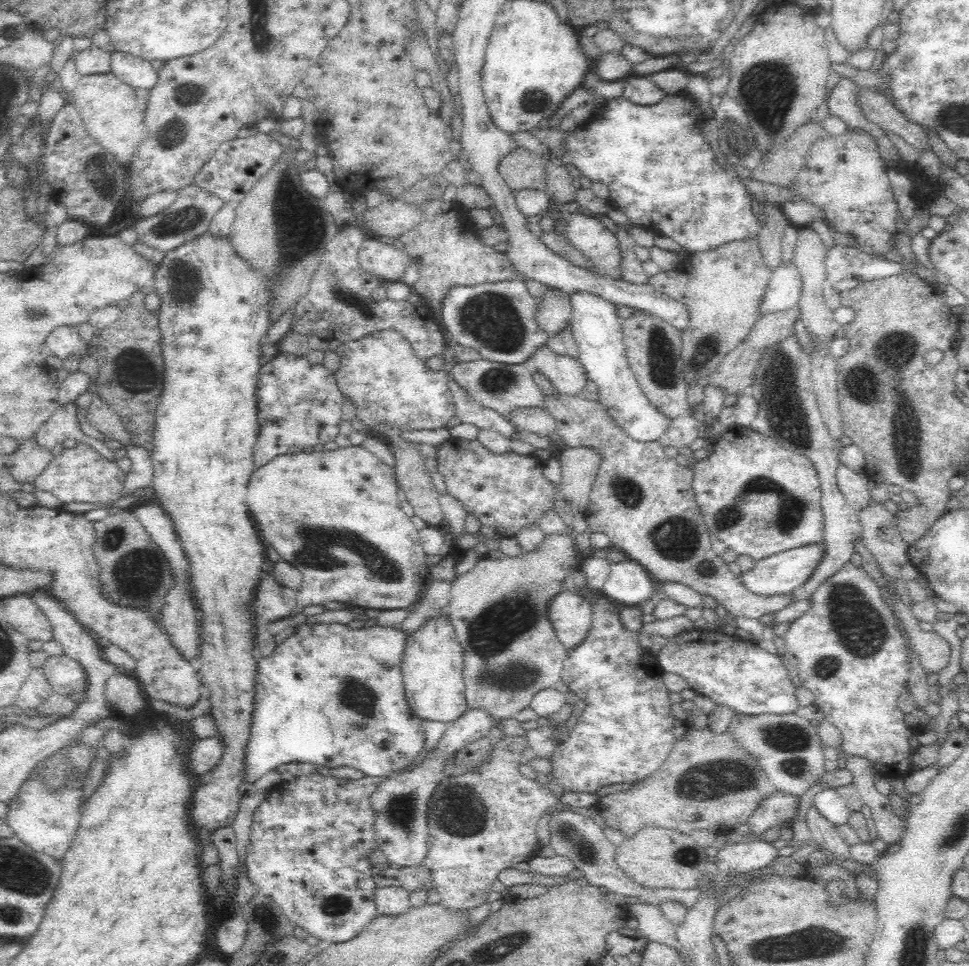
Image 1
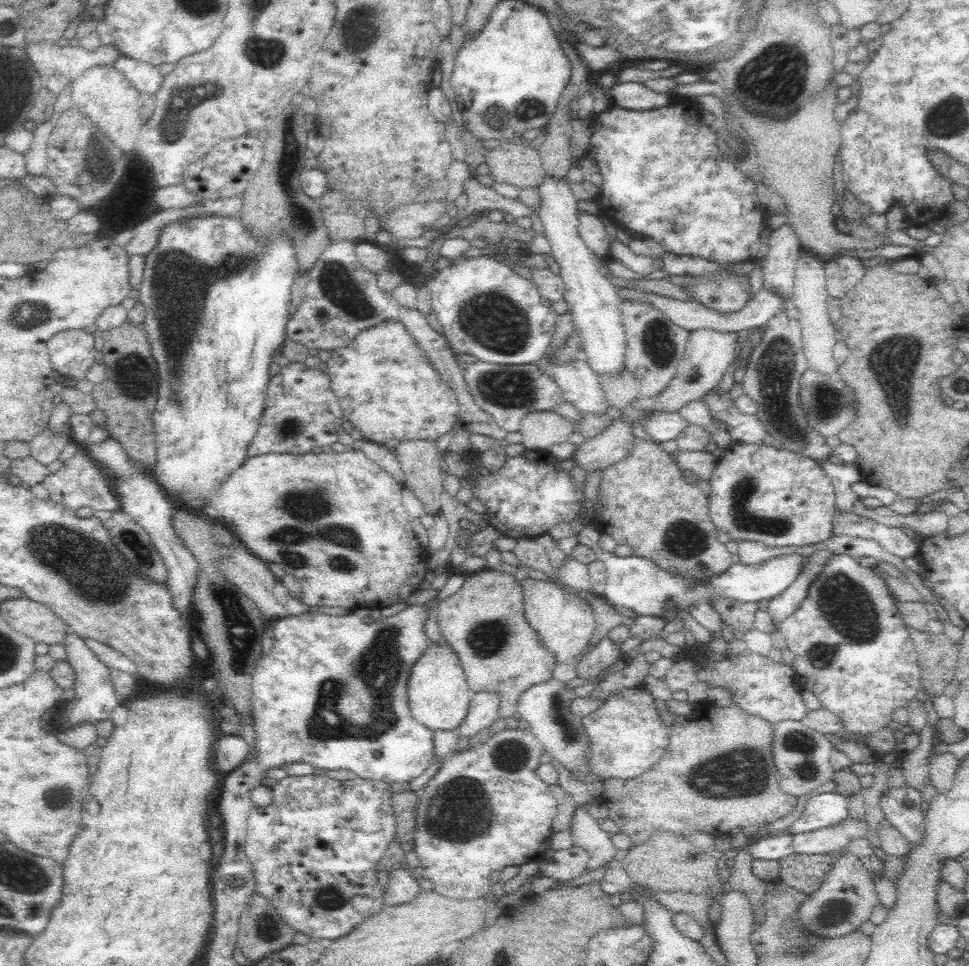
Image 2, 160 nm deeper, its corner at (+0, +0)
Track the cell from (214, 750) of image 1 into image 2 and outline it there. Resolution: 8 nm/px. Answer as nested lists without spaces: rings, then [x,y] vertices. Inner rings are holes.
[[[222,735],[214,744],[213,768],[220,772],[233,771],[248,758],[250,750],[240,735]]]

